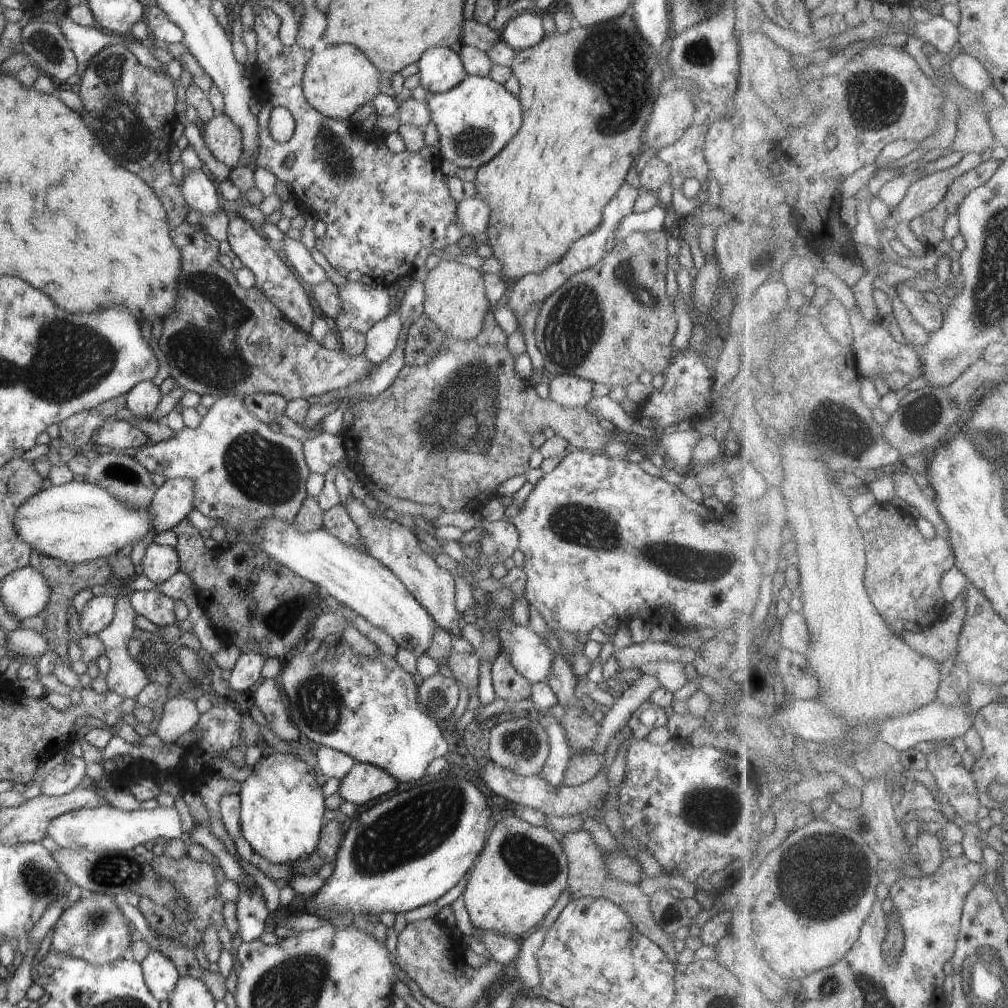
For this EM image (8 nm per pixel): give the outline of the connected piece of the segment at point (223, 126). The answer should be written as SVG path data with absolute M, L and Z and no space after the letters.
M228 114L215 115L201 129L204 143L217 161L234 169L242 158L244 142L238 124Z

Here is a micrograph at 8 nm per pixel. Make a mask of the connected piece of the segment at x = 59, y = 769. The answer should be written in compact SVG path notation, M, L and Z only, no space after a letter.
M73 757L64 764L58 764L44 778L41 795L61 796L78 789L82 778L86 778L86 762L84 758Z

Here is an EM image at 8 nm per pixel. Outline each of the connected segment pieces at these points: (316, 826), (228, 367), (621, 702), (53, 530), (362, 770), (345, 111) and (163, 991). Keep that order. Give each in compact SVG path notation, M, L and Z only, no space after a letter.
M276 750L269 756L262 756L251 774L242 782L240 792L240 832L252 847L252 851L272 864L290 865L306 859L318 847L320 834L329 816L325 806L323 788L316 782L320 772L301 760L298 754L281 753Z
M185 220L170 231L170 236L180 249L182 266L177 305L174 312L162 320L158 346L164 354L168 372L160 374L160 378L172 377L186 391L192 390L201 396L210 394L218 398L227 394L246 396L268 392L283 396L289 403L292 399L307 399L329 390L346 388L376 365L365 354L353 357L342 349L330 350L320 346L310 333L297 329L284 317L261 290L255 286L249 289L240 287L235 274L218 261L219 241L206 232L202 223L195 225Z
M641 676L638 684L629 683L615 704L608 708L606 716L599 722L596 753L603 753L613 736L618 734L622 727L627 726L628 719L638 710L638 707L648 701L652 692L660 688L660 681L653 676Z
M86 481L63 485L47 483L15 512L15 534L39 554L68 564L107 558L127 545L149 544L156 537L148 509L131 509L107 490Z
M357 763L341 781L338 793L343 802L356 804L358 807L396 790L400 783L382 768L365 763Z
M348 44L322 45L306 62L303 75L303 96L320 114L351 122L351 117L362 104L374 101L380 93L380 72L362 50Z
M150 950L142 960L144 983L160 1003L169 1000L180 980L180 970L162 952Z

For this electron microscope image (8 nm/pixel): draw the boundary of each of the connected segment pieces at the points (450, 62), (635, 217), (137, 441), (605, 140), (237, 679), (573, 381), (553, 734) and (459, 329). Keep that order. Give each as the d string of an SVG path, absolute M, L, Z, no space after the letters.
M435 45L418 60L418 76L420 85L428 94L439 94L455 88L468 76L468 72L458 51Z
M655 205L651 210L640 214L630 214L625 216L616 228L614 241L618 242L626 238L632 231L656 232L664 229L664 218L666 212L664 206Z
M106 421L92 440L93 447L100 451L134 452L149 444L146 433L134 428L127 421Z
M632 6L615 21L606 24L600 23L591 27L580 27L574 25L565 34L557 31L545 37L532 48L516 51L514 62L512 62L512 73L518 79L520 90L516 98L520 101L523 110L523 121L520 130L517 130L514 138L510 140L506 147L498 152L487 164L482 165L477 170L474 177L476 195L490 207L488 226L486 227L486 242L492 248L493 256L502 266L500 277L506 283L515 280L517 283L527 274L538 274L547 267L560 260L572 246L573 242L589 235L598 228L602 222L603 208L610 202L611 198L618 192L618 189L626 182L626 174L635 165L639 156L645 152L641 136L651 115L650 104L654 96L648 96L648 92L658 90L660 82L667 78L668 56L671 49L670 40L660 47L660 52L654 52L645 40L638 38L637 30L632 18Z
M247 651L241 654L236 662L230 678L222 686L224 691L244 692L250 686L258 684L262 680L262 670L265 658L255 651Z
M572 375L548 377L549 398L568 408L586 407L592 400L594 383Z
M558 720L546 728L549 736L549 755L541 770L540 777L552 786L564 785L564 771L572 757L571 750Z
M441 260L436 267L428 270L425 284L423 314L436 324L447 336L467 341L478 336L483 327L483 316L488 310L483 274L456 261Z

